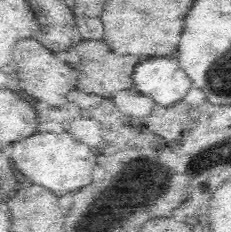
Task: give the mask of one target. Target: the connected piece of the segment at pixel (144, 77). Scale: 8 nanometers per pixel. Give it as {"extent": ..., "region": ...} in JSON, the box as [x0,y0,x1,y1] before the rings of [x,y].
{"extent":[134,56,193,106],"region":[[[168,56],[138,64],[134,70],[134,84],[142,94],[154,98],[162,106],[182,100],[193,87],[186,72],[178,66],[178,60]]]}

